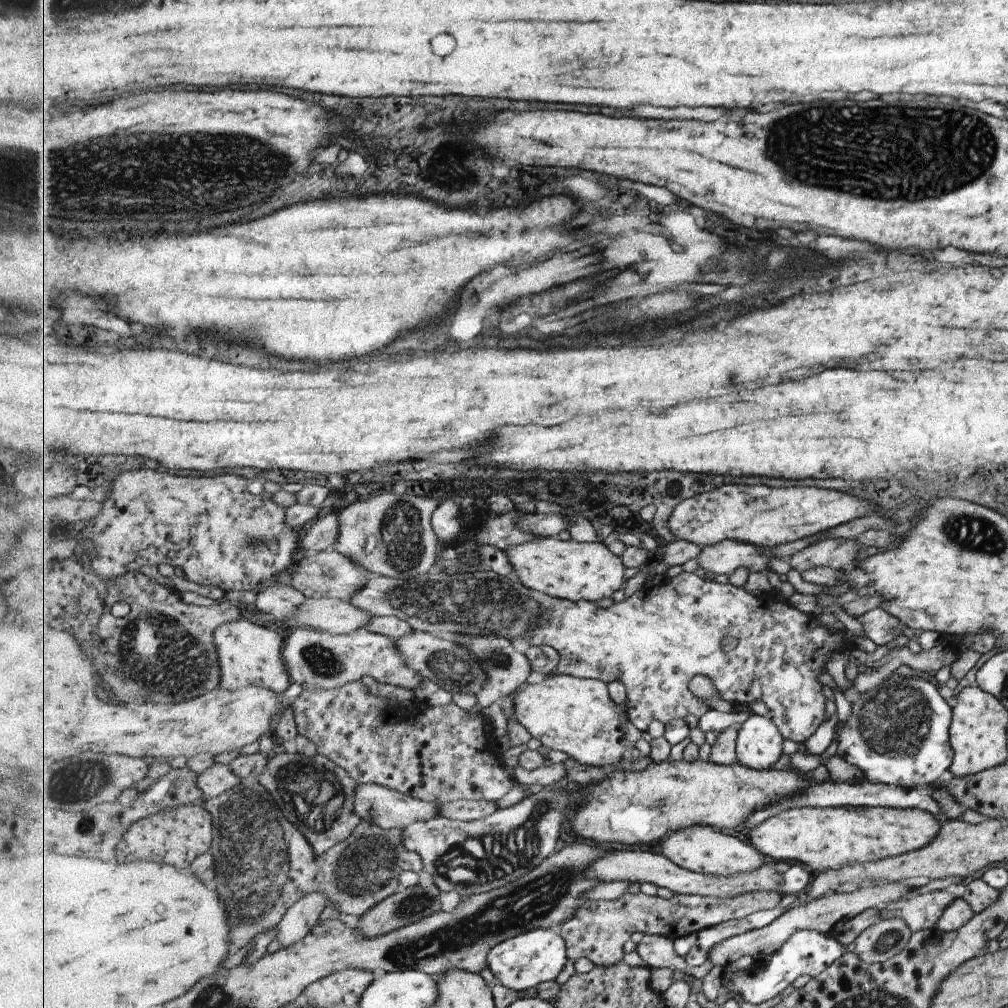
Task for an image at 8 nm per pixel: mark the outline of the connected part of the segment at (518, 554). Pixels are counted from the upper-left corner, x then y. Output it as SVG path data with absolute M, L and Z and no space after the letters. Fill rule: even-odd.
M544 537L526 544L516 544L507 553L516 576L528 588L557 599L598 602L612 598L628 582L625 560L616 556L604 542L584 543L574 538L564 541L558 537Z

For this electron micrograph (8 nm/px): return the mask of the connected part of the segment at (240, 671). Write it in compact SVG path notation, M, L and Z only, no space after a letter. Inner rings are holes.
M246 618L228 622L215 632L215 648L218 649L222 665L222 686L226 690L240 690L248 686L272 688L278 694L286 692L292 686L288 665L284 660L284 636L276 630L254 624Z

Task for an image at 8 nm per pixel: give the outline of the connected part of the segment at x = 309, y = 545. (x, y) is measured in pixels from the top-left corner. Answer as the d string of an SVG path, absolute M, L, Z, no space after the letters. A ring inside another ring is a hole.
M338 512L330 513L304 530L302 545L306 550L317 553L331 550L341 538L341 517Z

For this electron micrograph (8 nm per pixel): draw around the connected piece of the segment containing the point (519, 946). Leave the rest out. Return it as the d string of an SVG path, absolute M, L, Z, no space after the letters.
M539 928L525 931L494 948L489 956L489 968L496 976L497 982L522 992L536 988L542 982L556 980L570 960L569 943L565 937L554 929Z

